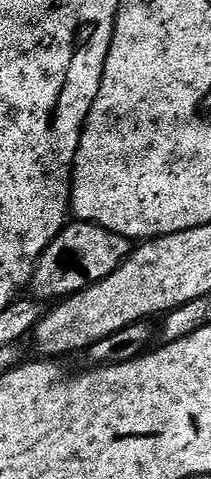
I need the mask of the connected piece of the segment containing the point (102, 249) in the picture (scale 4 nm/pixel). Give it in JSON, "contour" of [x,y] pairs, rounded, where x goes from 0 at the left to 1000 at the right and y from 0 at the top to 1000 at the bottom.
{"contour":[[[351,459],[336,466],[336,472],[303,474],[204,518],[199,532],[185,534],[180,549],[161,555],[161,605],[199,622],[261,620],[256,624],[270,624],[280,618],[351,614],[365,605],[393,605],[431,585],[460,585],[498,572],[521,572],[607,528],[602,499],[573,497],[564,489],[540,489],[483,472],[450,472],[441,463]]]}

